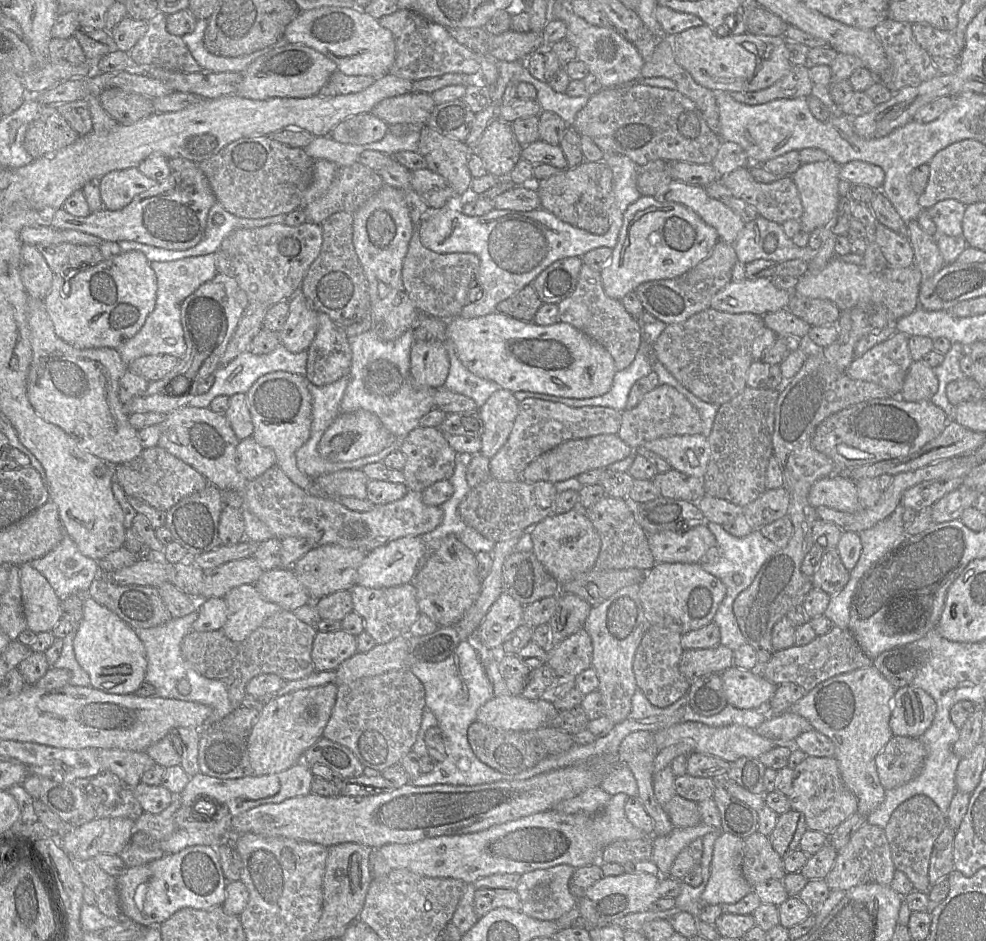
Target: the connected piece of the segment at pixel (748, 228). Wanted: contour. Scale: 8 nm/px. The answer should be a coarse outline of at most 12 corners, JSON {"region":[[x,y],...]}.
{"region":[[760,215],[746,223],[732,244],[737,260],[748,264],[768,255],[764,240],[785,233]]}

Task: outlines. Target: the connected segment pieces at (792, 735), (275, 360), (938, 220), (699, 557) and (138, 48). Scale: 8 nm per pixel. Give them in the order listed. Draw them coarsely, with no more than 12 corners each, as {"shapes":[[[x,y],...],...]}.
{"shapes":[[[785,711],[756,729],[762,737],[793,742],[813,726]],[[283,344],[268,354],[240,353],[213,373],[210,390],[188,405],[246,394],[265,374],[306,376],[307,351]],[[946,199],[927,209],[938,235],[962,236],[966,205]],[[706,522],[648,535],[657,563],[701,563],[716,539]],[[166,16],[148,20],[128,53],[134,67],[204,72]]]}

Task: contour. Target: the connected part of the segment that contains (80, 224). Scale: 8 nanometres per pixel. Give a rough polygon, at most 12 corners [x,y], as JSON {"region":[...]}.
{"region":[[196,165],[172,172],[121,210],[50,226],[103,242],[187,250],[216,202]]}

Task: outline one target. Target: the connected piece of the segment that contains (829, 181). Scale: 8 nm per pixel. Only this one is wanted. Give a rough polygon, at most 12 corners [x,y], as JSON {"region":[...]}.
{"region":[[831,158],[792,175],[803,205],[801,231],[829,226],[840,168]]}

